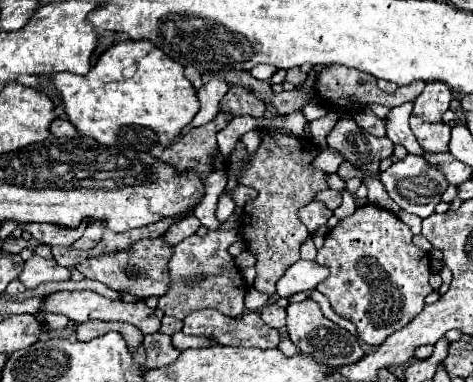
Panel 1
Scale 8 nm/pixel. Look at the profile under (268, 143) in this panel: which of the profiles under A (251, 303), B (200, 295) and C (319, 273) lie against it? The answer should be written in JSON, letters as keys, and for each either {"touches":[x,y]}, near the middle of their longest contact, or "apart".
{"A":{"touches":[260,291]},"B":{"touches":[242,232]},"C":{"touches":[284,273]}}

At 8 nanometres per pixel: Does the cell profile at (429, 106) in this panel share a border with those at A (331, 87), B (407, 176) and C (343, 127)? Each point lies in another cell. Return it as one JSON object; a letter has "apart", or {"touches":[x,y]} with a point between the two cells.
{"A":{"touches":[420,93]},"B":"apart","C":"apart"}

